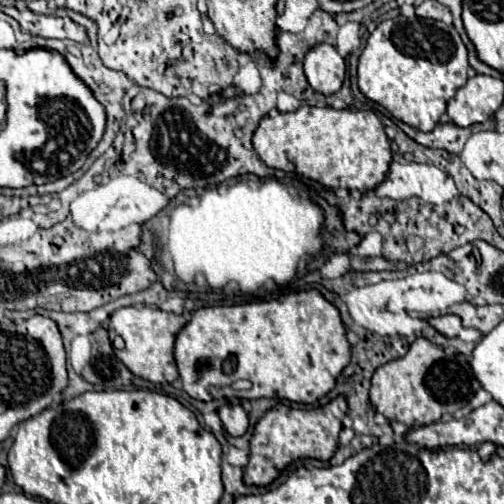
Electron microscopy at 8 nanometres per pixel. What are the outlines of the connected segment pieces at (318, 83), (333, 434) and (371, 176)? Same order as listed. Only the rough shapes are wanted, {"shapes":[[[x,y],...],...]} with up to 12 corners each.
{"shapes":[[[330,44],[306,54],[304,72],[320,94],[334,94],[346,76]],[[346,402],[276,404],[254,426],[244,484],[300,458],[330,460]],[[302,106],[266,116],[268,168],[370,192],[390,140],[374,112]]]}

